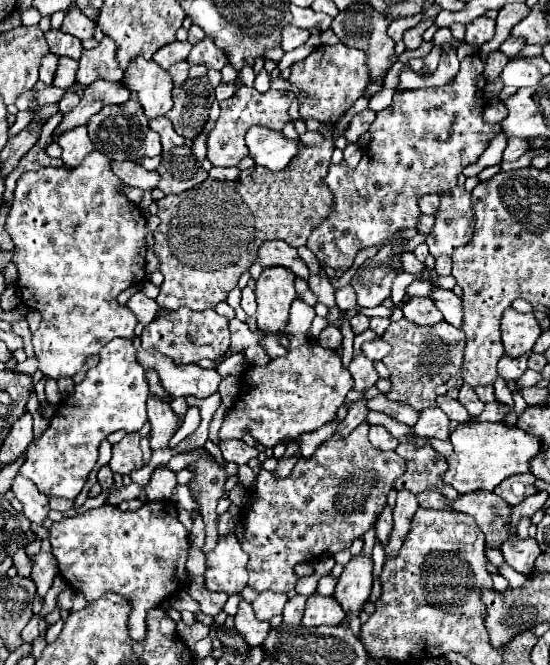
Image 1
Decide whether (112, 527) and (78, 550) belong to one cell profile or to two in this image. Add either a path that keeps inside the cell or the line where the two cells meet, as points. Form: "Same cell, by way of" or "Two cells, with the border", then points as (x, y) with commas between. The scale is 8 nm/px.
Same cell, by way of (95, 537)

